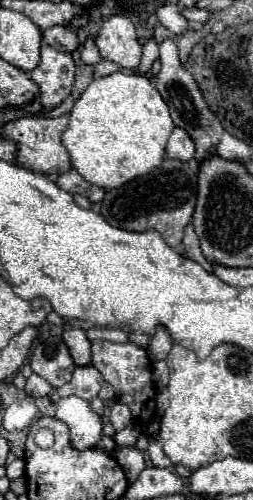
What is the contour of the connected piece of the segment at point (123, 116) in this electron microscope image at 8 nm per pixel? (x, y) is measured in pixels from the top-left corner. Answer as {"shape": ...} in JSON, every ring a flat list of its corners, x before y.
{"shape":[[115,72,111,76,93,78,85,88,69,112,69,126,61,140,73,168,87,182,109,190,155,170,165,158,167,138,173,128,169,106,147,76]]}

